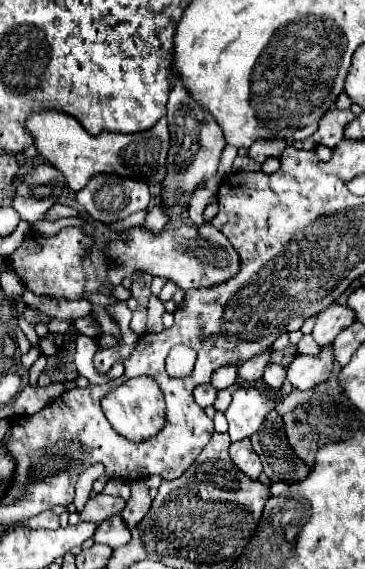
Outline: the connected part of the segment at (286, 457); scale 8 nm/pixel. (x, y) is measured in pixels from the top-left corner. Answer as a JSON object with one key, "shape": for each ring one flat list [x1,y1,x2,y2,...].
{"shape":[[271,413,267,421,259,427,257,433,251,435,253,449,261,457,263,471,271,481,285,481,285,483,295,483,307,477,309,467,301,463,301,459,295,457,291,451,283,421,277,413]]}

